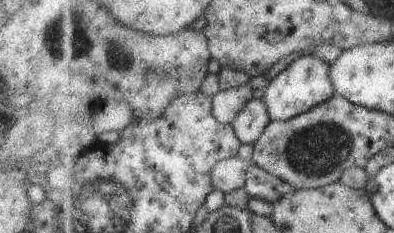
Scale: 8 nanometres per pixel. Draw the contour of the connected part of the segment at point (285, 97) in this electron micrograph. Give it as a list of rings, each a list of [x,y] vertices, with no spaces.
[[[301,56],[272,80],[263,100],[268,103],[273,120],[289,121],[328,102],[337,93],[336,85],[332,80],[332,65],[318,56]]]

